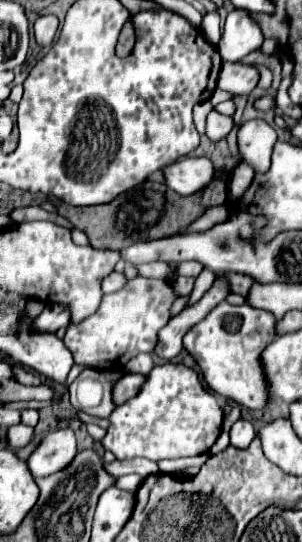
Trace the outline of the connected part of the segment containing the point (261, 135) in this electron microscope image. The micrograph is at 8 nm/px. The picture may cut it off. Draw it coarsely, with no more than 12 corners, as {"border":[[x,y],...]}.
{"border":[[264,120],[238,130],[242,160],[256,172],[270,166],[276,130]]}

